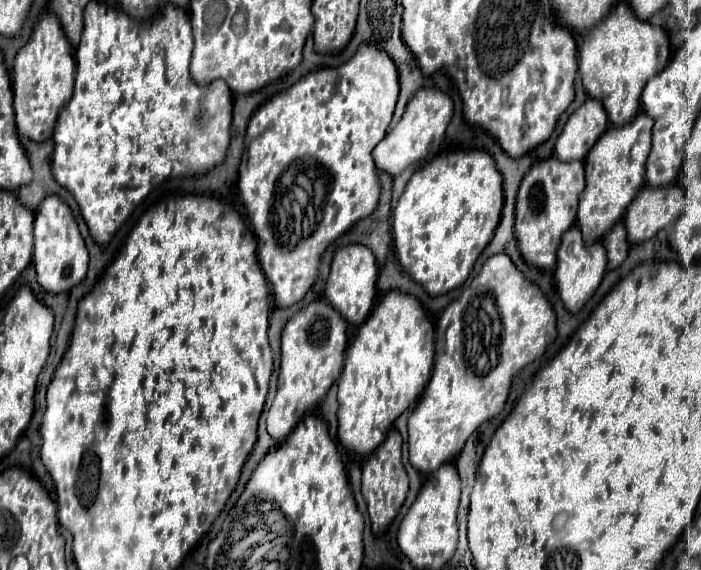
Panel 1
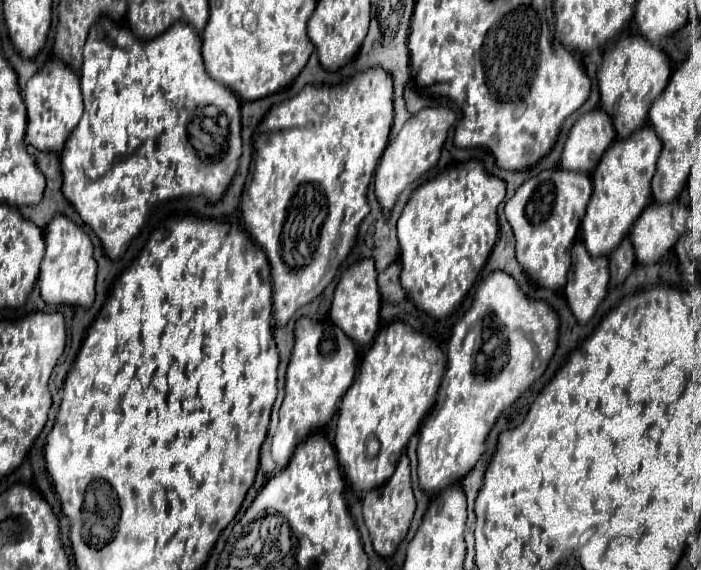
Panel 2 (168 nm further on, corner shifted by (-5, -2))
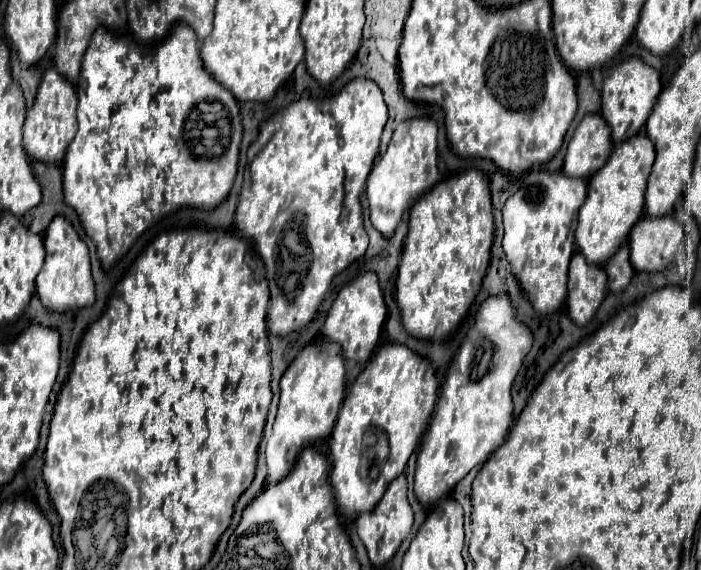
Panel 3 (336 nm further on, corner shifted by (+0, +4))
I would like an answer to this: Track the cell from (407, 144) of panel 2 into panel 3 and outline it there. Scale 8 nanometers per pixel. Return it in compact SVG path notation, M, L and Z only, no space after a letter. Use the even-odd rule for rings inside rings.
M413 117L403 121L385 151L385 155L373 165L367 177L367 199L371 207L371 223L385 237L393 235L401 215L413 205L425 191L439 181L437 171L437 121L431 117Z

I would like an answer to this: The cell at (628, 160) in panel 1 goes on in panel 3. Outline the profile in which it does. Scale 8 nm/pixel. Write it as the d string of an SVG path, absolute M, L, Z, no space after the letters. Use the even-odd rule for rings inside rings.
M637 133L629 141L613 147L613 157L589 179L587 199L579 211L575 243L589 263L605 265L607 259L627 241L631 227L643 217L645 187L651 165L655 161L655 145L645 133Z

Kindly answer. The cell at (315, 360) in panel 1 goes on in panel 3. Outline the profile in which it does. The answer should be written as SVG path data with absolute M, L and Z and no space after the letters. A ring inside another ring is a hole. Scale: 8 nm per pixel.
M317 335L297 353L297 357L291 361L285 375L281 377L279 411L265 449L269 469L267 483L281 481L289 473L289 469L293 467L297 455L305 445L313 445L315 441L331 433L343 397L345 397L345 361L341 361L337 345L329 345L325 337Z

